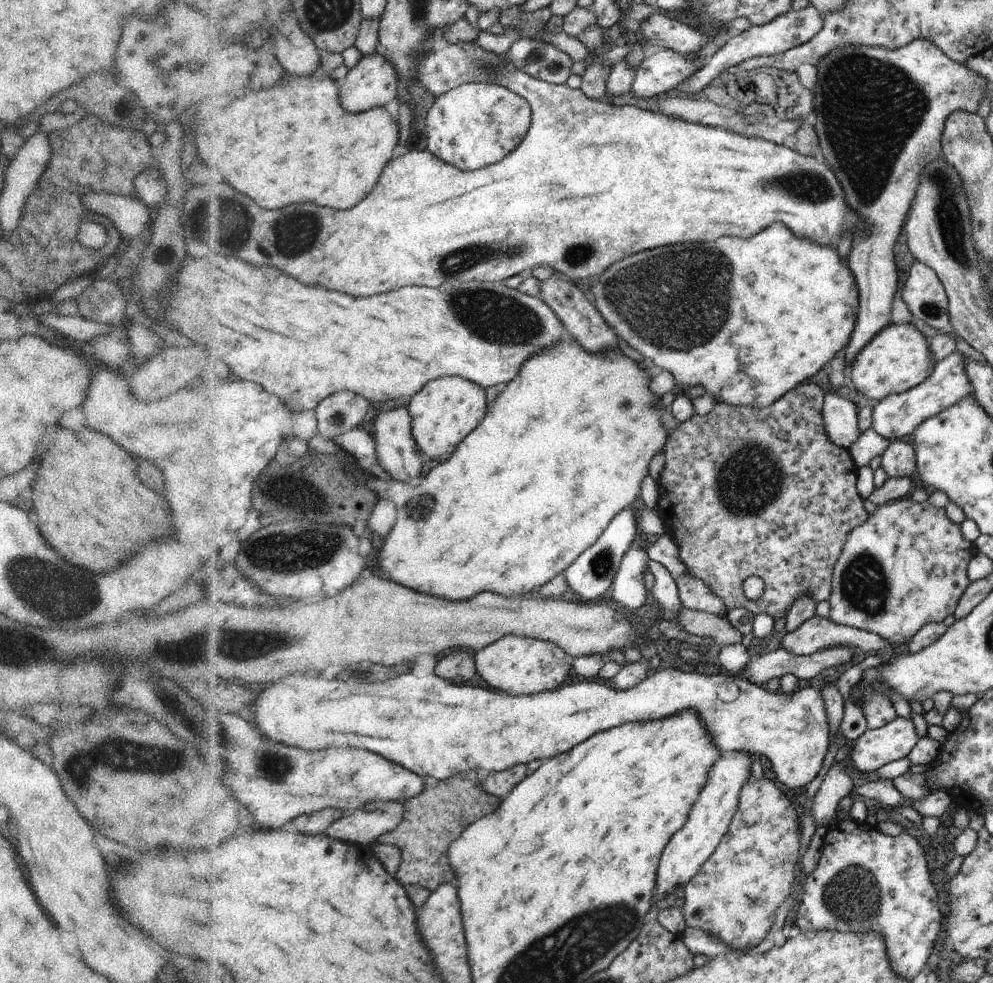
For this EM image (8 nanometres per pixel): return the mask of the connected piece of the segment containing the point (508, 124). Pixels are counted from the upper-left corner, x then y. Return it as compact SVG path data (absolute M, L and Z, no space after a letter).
M485 82L467 84L452 90L450 94L441 94L440 100L434 104L432 112L426 118L428 126L426 147L432 150L432 154L442 158L444 162L452 162L452 166L458 166L460 170L480 170L484 166L500 162L522 144L531 130L532 117L533 112L528 100L523 95L508 90L506 86Z

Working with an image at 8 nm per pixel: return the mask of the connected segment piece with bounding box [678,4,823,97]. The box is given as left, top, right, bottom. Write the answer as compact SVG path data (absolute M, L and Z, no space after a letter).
M808 4L808 6L804 6L803 9L799 10L791 8L787 13L780 14L779 17L776 17L772 22L768 22L768 24L762 26L752 25L748 30L734 34L726 46L722 46L698 72L694 72L687 82L678 88L695 97L706 88L713 78L720 75L720 72L726 68L730 70L733 66L754 56L769 57L784 54L791 48L806 44L822 30L822 27L823 15L812 4Z

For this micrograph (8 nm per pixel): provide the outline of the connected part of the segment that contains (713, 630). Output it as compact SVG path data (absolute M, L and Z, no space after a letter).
M681 606L676 622L696 636L709 637L718 646L738 644L743 635L738 628L730 624L730 620L714 613L694 610Z

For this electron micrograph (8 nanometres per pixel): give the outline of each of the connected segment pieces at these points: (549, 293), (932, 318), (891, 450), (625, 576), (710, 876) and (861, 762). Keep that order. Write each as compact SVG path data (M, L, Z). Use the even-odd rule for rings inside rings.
M553 274L542 281L539 297L555 311L564 326L567 327L569 336L576 338L576 342L580 342L580 346L584 346L584 350L590 350L592 354L598 354L598 350L600 350L604 354L608 350L619 348L615 330L610 328L610 324L606 324L606 320L600 316L600 312L596 310L588 295L585 295L582 288L574 282L558 279Z
M916 262L910 268L908 280L902 286L902 300L915 318L932 328L949 327L948 294L938 274L924 262Z
M896 439L884 451L881 466L889 478L912 476L917 469L915 454L910 442Z
M637 540L623 558L612 585L612 598L632 613L645 604L648 598L648 590L644 587L644 576L646 572L650 572L649 560L652 558L646 554L644 545Z
M772 774L760 779L748 778L727 836L700 874L685 886L683 917L688 927L702 928L738 950L751 950L764 942L772 930L778 907L802 882L802 809Z
M896 717L886 726L866 729L857 739L850 742L850 760L860 772L872 772L884 764L906 758L922 739L912 718Z

